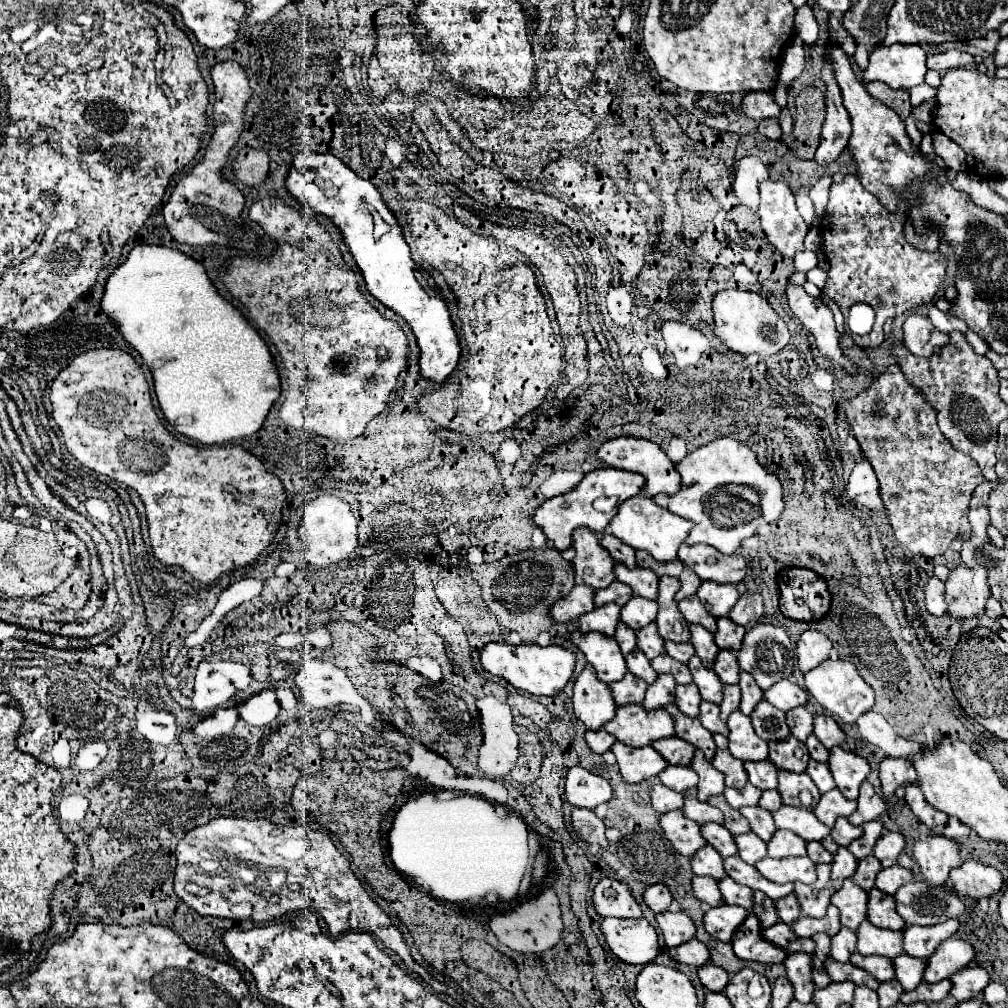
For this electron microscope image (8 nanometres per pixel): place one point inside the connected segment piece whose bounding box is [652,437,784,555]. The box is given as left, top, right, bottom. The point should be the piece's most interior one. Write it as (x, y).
(725, 493)

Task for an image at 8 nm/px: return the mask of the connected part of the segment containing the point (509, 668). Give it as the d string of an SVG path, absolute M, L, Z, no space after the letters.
M488 643L480 651L480 665L486 673L506 679L518 691L532 695L556 695L564 689L574 671L574 653L558 645L506 645L506 643Z

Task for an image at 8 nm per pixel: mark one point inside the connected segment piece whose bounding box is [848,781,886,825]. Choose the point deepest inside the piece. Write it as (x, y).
(871, 805)

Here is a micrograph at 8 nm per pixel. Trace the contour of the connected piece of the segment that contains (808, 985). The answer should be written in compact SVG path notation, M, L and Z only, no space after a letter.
M788 953L784 967L786 967L786 977L794 987L794 999L800 1003L812 1001L814 993L814 983L812 983L812 963L810 955L806 953Z

